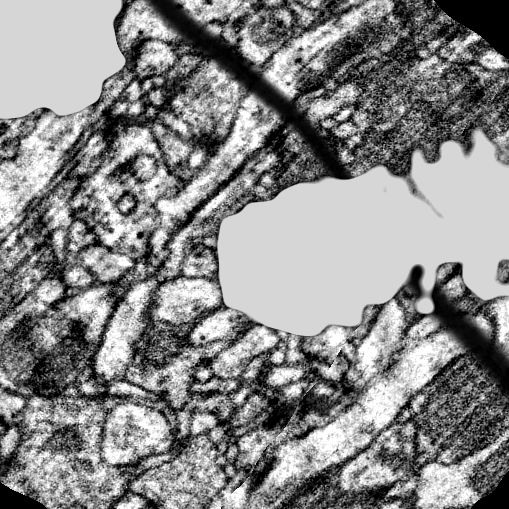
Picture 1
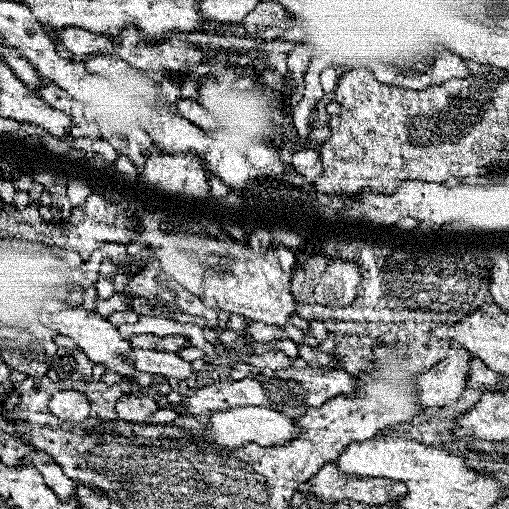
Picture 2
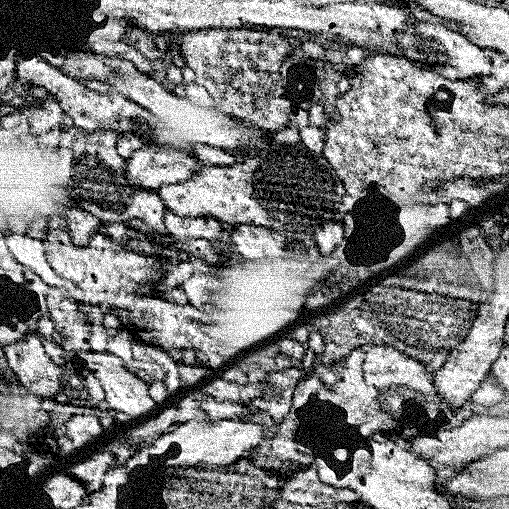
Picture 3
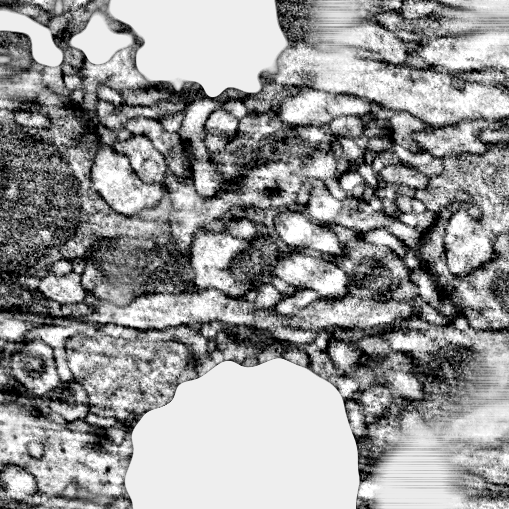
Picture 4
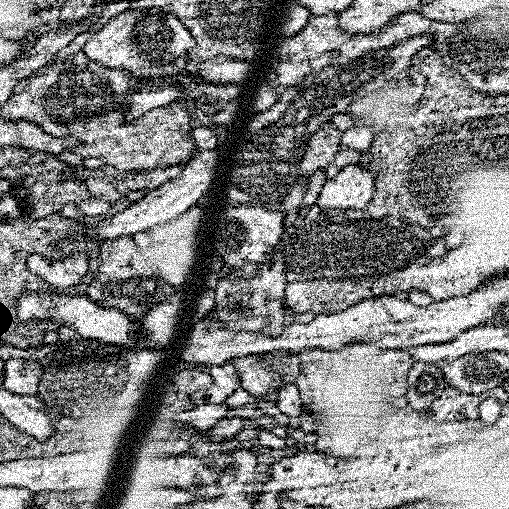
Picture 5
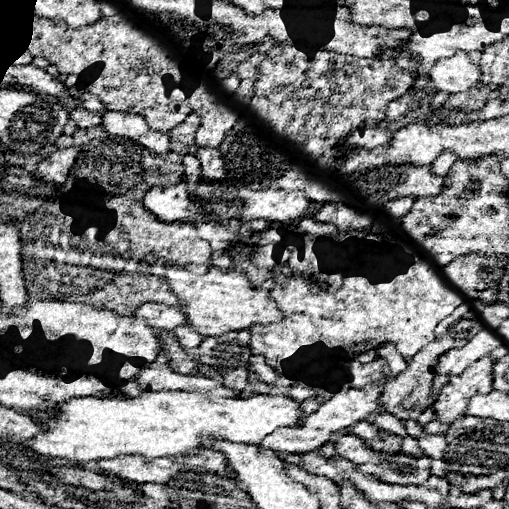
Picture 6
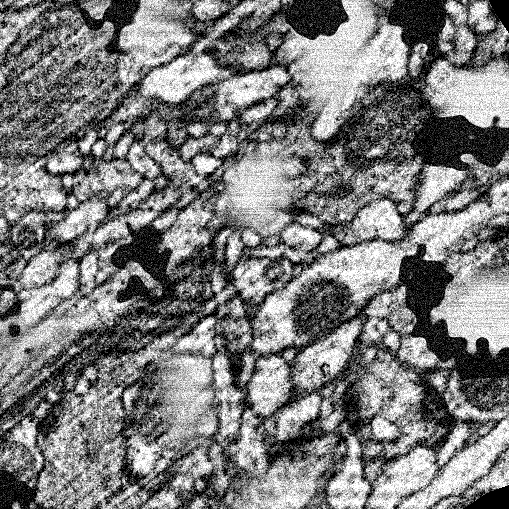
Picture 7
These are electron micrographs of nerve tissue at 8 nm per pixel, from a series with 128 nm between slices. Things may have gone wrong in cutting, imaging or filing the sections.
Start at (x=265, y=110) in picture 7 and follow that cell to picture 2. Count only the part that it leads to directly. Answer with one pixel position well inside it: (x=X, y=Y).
(x=315, y=359)

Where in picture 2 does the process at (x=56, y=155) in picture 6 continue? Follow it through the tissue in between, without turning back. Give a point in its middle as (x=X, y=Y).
(x=502, y=292)

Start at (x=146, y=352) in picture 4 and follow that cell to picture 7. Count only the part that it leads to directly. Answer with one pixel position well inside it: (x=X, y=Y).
(x=110, y=180)

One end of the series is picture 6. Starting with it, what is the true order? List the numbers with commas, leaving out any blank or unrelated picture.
6, 3, 2, 7, 5, 1, 4

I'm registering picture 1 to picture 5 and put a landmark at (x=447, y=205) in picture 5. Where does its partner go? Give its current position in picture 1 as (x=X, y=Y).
(x=393, y=128)

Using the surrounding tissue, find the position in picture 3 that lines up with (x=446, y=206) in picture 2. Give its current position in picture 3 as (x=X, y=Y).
(x=464, y=198)

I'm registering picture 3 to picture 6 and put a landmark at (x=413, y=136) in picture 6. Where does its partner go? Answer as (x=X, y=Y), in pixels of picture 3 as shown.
(x=136, y=82)

